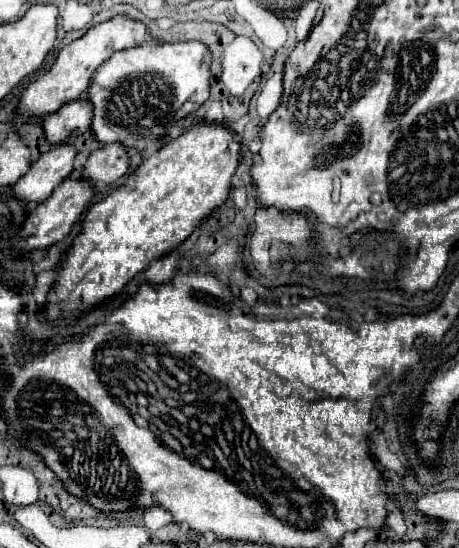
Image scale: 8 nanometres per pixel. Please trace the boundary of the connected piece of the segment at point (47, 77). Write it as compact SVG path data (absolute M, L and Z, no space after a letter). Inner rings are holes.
M114 16L108 22L92 26L82 38L64 46L62 52L58 54L56 62L52 64L52 68L24 90L24 94L16 106L16 114L28 116L28 118L32 118L32 116L40 118L40 116L54 114L64 104L78 100L86 92L86 86L90 84L94 70L98 70L98 66L102 66L114 52L122 50L124 46L138 46L146 40L148 40L146 26L142 22L130 20L126 16Z

